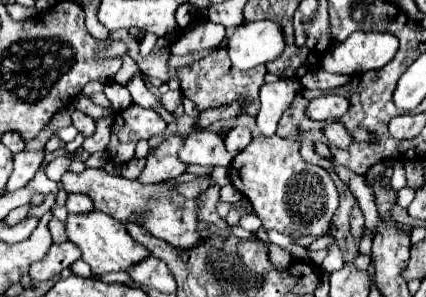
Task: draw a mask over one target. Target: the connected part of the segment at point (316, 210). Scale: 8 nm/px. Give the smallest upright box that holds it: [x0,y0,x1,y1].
[229,132,339,238]

